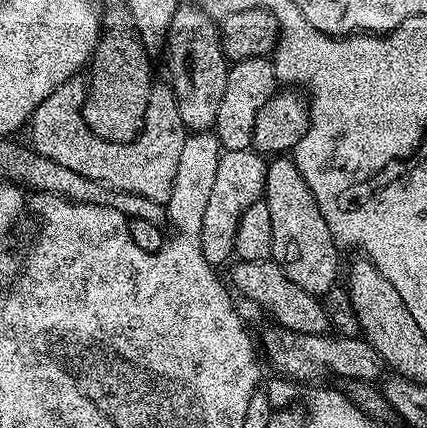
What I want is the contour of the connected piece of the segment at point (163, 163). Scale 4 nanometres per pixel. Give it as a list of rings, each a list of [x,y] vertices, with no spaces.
[[[84,76],[69,77],[39,107],[35,107],[33,116],[27,122],[29,141],[34,153],[52,157],[59,167],[87,175],[90,180],[110,189],[118,189],[131,195],[146,196],[162,203],[173,197],[175,175],[179,171],[179,154],[183,152],[183,143],[187,130],[183,119],[179,119],[179,107],[173,98],[173,90],[168,84],[154,84],[149,93],[149,102],[145,112],[145,126],[141,134],[133,141],[115,143],[104,141],[90,133],[83,119],[83,103],[87,92]]]

